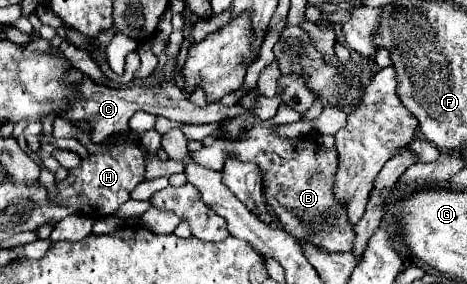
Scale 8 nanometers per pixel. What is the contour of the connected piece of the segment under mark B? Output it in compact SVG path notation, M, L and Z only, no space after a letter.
M259 123L238 140L217 139L211 147L203 145L199 151L191 153L191 159L197 165L203 165L215 171L223 170L227 155L233 155L239 161L257 163L263 177L265 199L277 213L283 229L287 229L299 241L305 239L331 253L349 251L353 247L355 231L347 221L347 211L337 203L331 191L333 177L339 163L335 149L315 147L317 143L311 141L309 135L283 139L273 135L273 131L275 129L271 125Z

